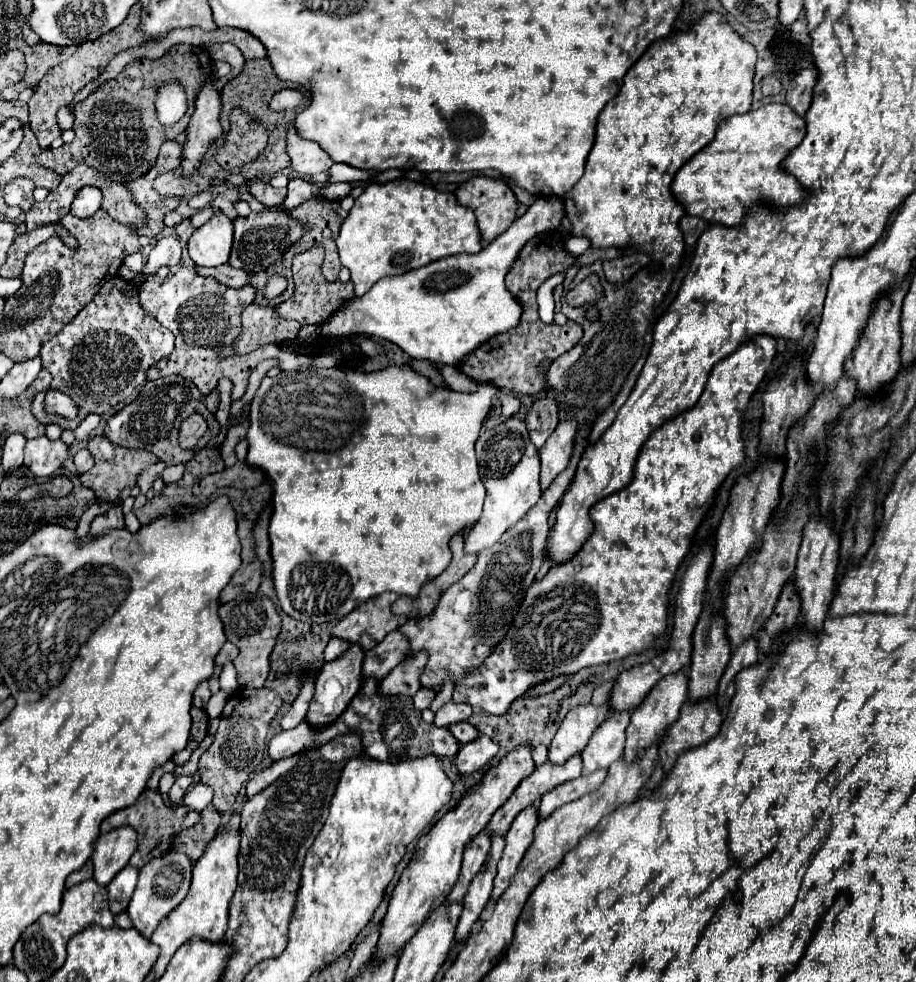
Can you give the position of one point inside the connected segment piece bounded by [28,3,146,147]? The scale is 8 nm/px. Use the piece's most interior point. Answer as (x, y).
(58, 87)

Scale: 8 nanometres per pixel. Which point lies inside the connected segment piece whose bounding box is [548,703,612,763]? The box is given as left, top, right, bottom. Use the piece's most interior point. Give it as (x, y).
(578, 726)

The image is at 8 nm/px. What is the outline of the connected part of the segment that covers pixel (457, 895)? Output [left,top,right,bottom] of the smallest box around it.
[448,831,490,901]

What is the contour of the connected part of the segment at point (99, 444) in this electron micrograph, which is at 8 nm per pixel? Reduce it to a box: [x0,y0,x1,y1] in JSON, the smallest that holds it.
[80,435,160,501]

